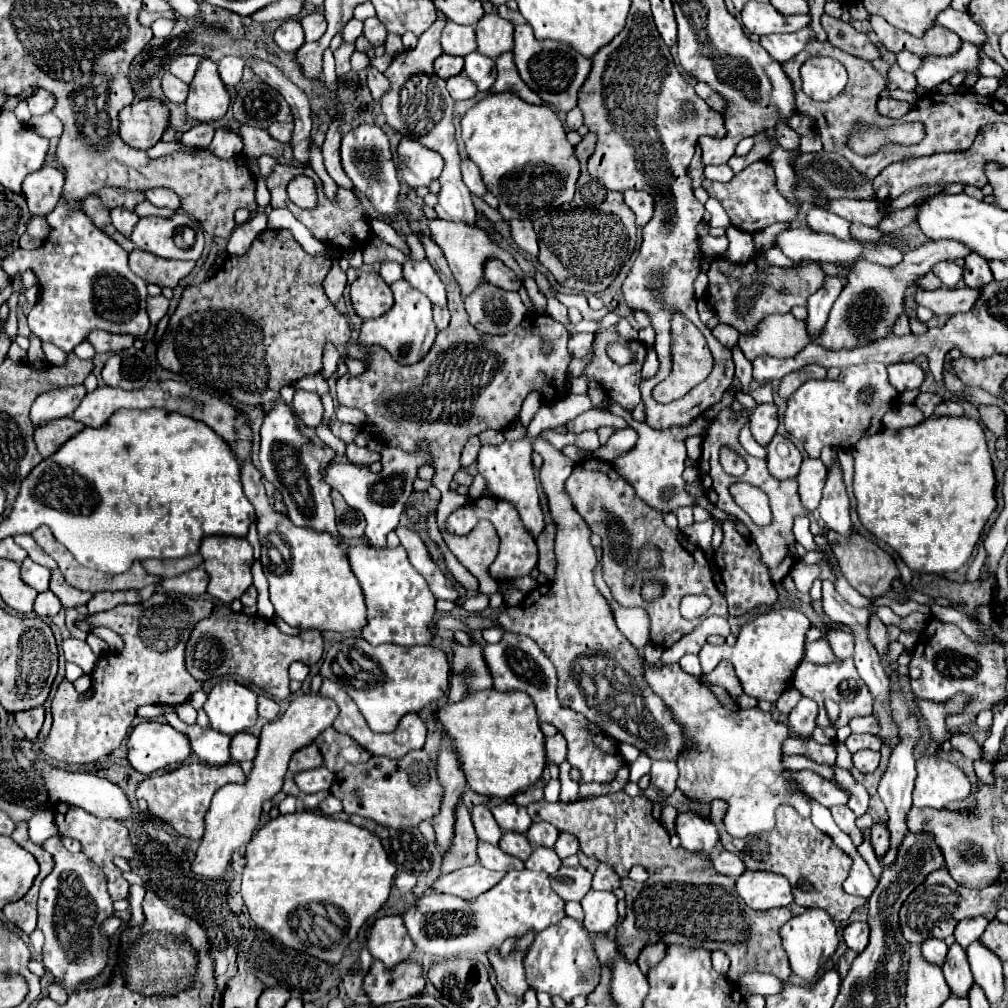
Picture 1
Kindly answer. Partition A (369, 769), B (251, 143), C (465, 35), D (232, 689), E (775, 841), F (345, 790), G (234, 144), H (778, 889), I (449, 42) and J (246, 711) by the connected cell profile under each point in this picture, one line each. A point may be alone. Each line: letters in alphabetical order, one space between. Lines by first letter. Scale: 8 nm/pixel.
A F
B
C I
D J
E
G
H

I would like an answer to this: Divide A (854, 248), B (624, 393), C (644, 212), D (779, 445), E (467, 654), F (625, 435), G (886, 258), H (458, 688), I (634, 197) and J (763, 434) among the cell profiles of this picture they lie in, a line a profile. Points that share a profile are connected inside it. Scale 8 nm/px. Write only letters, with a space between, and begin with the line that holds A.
A
B
C I
D
E H
F
G
J

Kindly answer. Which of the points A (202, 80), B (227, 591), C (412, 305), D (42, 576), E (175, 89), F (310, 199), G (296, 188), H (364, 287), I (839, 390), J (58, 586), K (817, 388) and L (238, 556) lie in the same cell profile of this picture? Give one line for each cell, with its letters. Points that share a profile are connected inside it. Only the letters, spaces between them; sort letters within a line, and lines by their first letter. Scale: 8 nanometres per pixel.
A
B L
C
D
E
F G
H
I K
J

